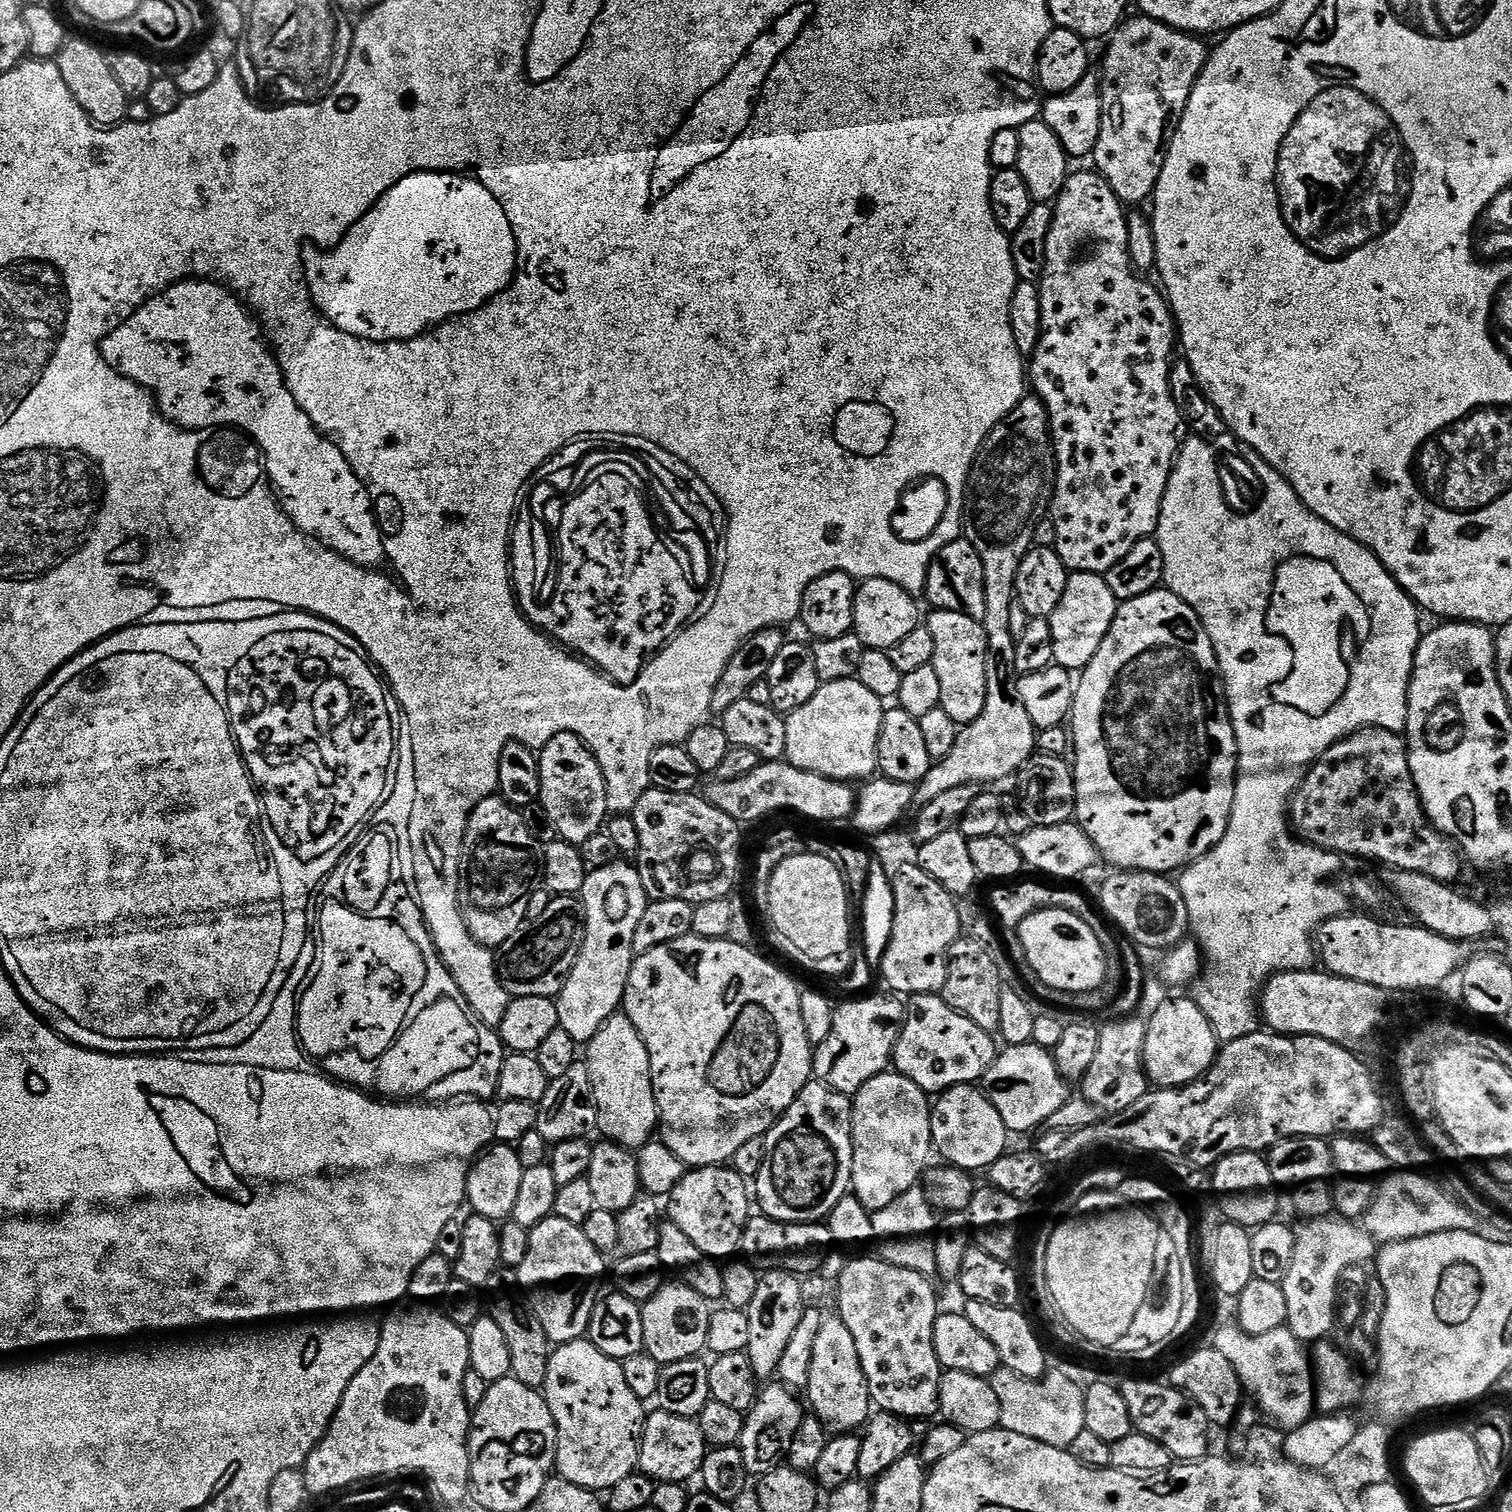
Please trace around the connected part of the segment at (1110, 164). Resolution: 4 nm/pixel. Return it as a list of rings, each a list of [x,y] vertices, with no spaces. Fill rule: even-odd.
[[[1143,14],[1137,17],[1137,20],[1125,19],[1112,33],[1107,41],[1109,44],[1104,52],[1104,61],[1098,69],[1102,126],[1098,130],[1094,168],[1125,206],[1140,206],[1144,199],[1145,203],[1155,193],[1168,142],[1176,131],[1176,123],[1186,110],[1186,102],[1194,90],[1194,82],[1198,82],[1210,55],[1209,45],[1204,45],[1199,35],[1179,32],[1177,28],[1151,20]]]

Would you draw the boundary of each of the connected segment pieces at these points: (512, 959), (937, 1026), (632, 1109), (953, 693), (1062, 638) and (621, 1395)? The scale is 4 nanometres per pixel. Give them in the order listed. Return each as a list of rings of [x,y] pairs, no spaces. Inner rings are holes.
[[[573,897],[549,899],[541,924],[529,923],[514,933],[495,953],[496,972],[509,997],[560,995],[569,974],[574,970],[578,954],[584,945],[582,908]],[[532,924],[532,925],[531,925]]]
[[[943,995],[914,996],[911,997],[904,1025],[900,1027],[900,1037],[892,1051],[892,1064],[895,1071],[910,1078],[910,1082],[914,1082],[922,1091],[939,1094],[956,1084],[975,1085],[983,1081],[986,1070],[998,1055],[995,1043],[997,1041],[974,1026],[970,1018],[962,1018],[962,1014],[950,1010]]]
[[[623,1014],[612,1016],[586,1045],[592,1097],[596,1103],[596,1127],[605,1141],[639,1150],[653,1139],[658,1128],[656,1099],[650,1074],[650,1053],[640,1035]]]
[[[937,608],[929,613],[926,616],[926,627],[934,638],[934,658],[931,665],[937,671],[941,686],[939,707],[958,726],[963,726],[974,722],[974,718],[982,714],[982,706],[986,706],[986,630],[981,621],[970,618],[964,612]]]
[[[1073,572],[1066,582],[1062,602],[1052,611],[1050,623],[1054,636],[1054,661],[1059,667],[1082,670],[1098,654],[1098,646],[1106,638],[1116,617],[1118,601],[1110,594],[1103,575],[1098,572]]]
[[[585,1338],[561,1344],[549,1355],[548,1377],[542,1385],[544,1401],[556,1423],[555,1471],[574,1486],[582,1486],[597,1494],[618,1486],[622,1478],[633,1475],[640,1466],[640,1440],[644,1437],[645,1403],[626,1386],[626,1374],[617,1361],[602,1355]]]

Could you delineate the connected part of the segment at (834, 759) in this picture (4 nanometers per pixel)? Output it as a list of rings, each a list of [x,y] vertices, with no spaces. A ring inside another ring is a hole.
[[[854,678],[821,684],[806,706],[787,713],[784,751],[787,763],[831,780],[867,781],[878,768],[878,734],[885,711],[885,701],[870,694],[870,690]]]

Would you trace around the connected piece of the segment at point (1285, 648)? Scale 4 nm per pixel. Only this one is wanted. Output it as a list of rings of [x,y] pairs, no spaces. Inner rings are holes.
[[[1204,438],[1190,440],[1192,441],[1189,444],[1188,441],[1181,443],[1179,453],[1173,463],[1166,494],[1162,498],[1154,539],[1156,545],[1162,550],[1163,587],[1178,594],[1178,598],[1182,598],[1182,602],[1186,602],[1186,606],[1194,610],[1206,634],[1210,634],[1210,642],[1214,646],[1216,655],[1218,676],[1219,679],[1224,679],[1222,696],[1226,701],[1228,717],[1232,720],[1236,735],[1236,785],[1226,834],[1211,850],[1202,854],[1202,858],[1187,865],[1178,876],[1180,893],[1186,902],[1188,911],[1188,926],[1195,943],[1200,945],[1203,959],[1207,964],[1195,983],[1191,985],[1190,996],[1196,1001],[1202,1014],[1206,1014],[1217,1041],[1221,1045],[1226,1045],[1238,1038],[1246,1038],[1250,1034],[1261,1031],[1262,1013],[1257,996],[1262,986],[1268,983],[1270,977],[1276,976],[1279,972],[1309,971],[1318,960],[1314,943],[1317,930],[1330,918],[1345,915],[1349,911],[1349,893],[1345,889],[1343,892],[1336,884],[1328,884],[1328,879],[1340,868],[1341,857],[1335,852],[1327,852],[1325,848],[1319,848],[1297,838],[1287,817],[1288,806],[1293,794],[1296,793],[1296,787],[1304,780],[1304,773],[1320,759],[1323,752],[1330,750],[1332,744],[1337,744],[1353,732],[1359,732],[1361,728],[1381,728],[1387,732],[1398,733],[1403,733],[1407,729],[1408,687],[1422,635],[1422,627],[1420,628],[1422,612],[1416,601],[1405,592],[1402,585],[1388,573],[1384,563],[1365,544],[1360,544],[1354,538],[1330,526],[1330,522],[1318,518],[1318,514],[1310,511],[1302,502],[1302,498],[1298,498],[1290,482],[1286,482],[1286,478],[1282,478],[1282,474],[1278,474],[1278,470],[1271,468],[1265,460],[1258,459],[1260,476],[1264,476],[1264,485],[1266,485],[1264,505],[1260,507],[1260,512],[1256,512],[1256,516],[1247,516],[1245,520],[1240,520],[1240,516],[1232,516],[1232,512],[1228,512],[1228,508],[1220,504],[1220,488],[1216,488],[1216,472],[1212,472],[1209,441]]]

